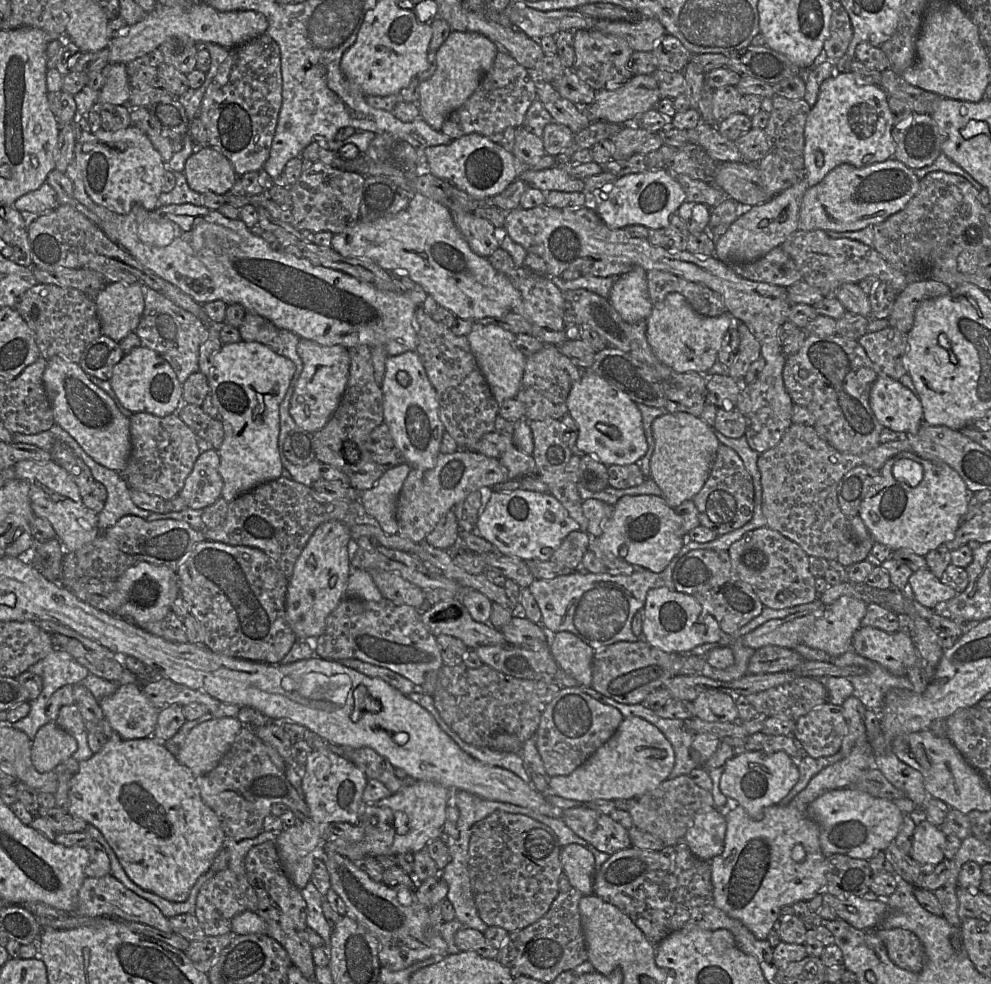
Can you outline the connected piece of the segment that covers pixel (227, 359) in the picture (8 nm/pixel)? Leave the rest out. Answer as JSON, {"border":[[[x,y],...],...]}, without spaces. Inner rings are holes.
{"border":[[[241,340],[223,344],[214,355],[207,382],[213,404],[217,407],[224,428],[224,440],[219,449],[219,473],[223,479],[221,497],[231,502],[256,486],[282,476],[283,464],[279,451],[280,404],[294,376],[295,364],[270,347],[253,341]]]}

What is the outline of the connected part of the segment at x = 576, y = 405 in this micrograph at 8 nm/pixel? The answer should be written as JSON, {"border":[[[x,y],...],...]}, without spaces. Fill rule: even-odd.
{"border":[[[583,373],[569,393],[567,407],[578,427],[577,447],[604,465],[636,464],[647,453],[648,443],[643,429],[641,411],[637,403],[613,383],[594,374]]]}

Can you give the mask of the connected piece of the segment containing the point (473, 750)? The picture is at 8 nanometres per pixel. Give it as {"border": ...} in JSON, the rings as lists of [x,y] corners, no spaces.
{"border":[[[464,742],[463,751],[485,764],[501,767],[515,773],[531,788],[537,790],[535,783],[527,773],[524,760],[519,753],[497,751],[487,746],[477,747],[467,742]]]}

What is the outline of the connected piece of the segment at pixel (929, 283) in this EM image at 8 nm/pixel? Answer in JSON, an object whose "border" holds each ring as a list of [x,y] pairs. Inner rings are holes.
{"border":[[[933,279],[908,283],[897,296],[888,318],[889,326],[907,335],[913,326],[918,305],[925,299],[937,298],[948,294],[950,291],[949,286]]]}

